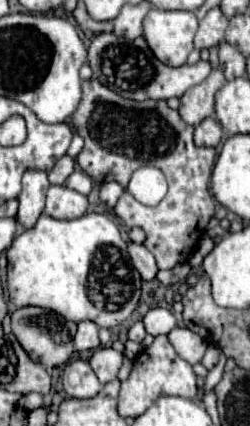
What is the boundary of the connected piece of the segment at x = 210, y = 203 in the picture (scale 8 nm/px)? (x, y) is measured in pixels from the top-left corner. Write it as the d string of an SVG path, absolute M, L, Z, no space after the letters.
M94 76L82 82L82 100L76 112L72 114L72 126L76 134L84 138L84 148L78 154L76 162L94 180L114 180L126 188L130 182L130 176L142 166L154 166L164 172L168 180L168 194L156 208L136 202L134 196L130 196L130 192L124 192L118 204L114 206L114 212L126 226L140 226L146 232L144 246L156 256L160 270L172 270L176 264L186 262L188 256L194 252L200 236L204 234L216 210L216 200L210 192L210 176L212 176L212 166L216 162L216 150L196 148L192 142L194 128L186 124L176 110L168 108L164 100L144 100L144 102L126 100L118 96L116 92L112 92L110 88L106 88L104 84L100 84L98 80L94 80Z

